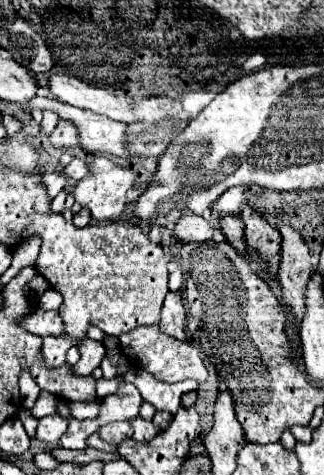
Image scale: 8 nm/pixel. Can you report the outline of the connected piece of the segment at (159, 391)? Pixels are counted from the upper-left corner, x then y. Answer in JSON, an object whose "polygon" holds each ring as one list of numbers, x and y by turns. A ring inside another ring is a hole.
{"polygon":[[129,369,125,379,131,381,141,391,143,399,155,405,157,411,169,411,169,413,177,411,179,397,183,393,197,391,199,387,195,381,183,381,183,383,173,383,173,385,161,383,161,381,155,381,155,377,151,377,151,373,143,369]]}

